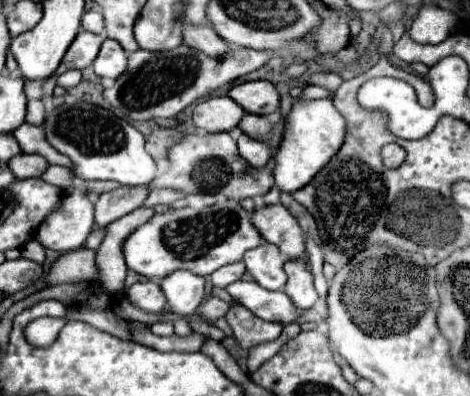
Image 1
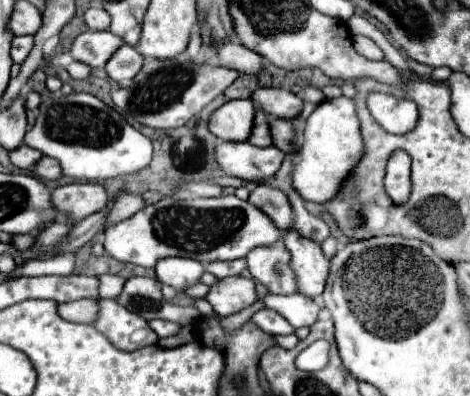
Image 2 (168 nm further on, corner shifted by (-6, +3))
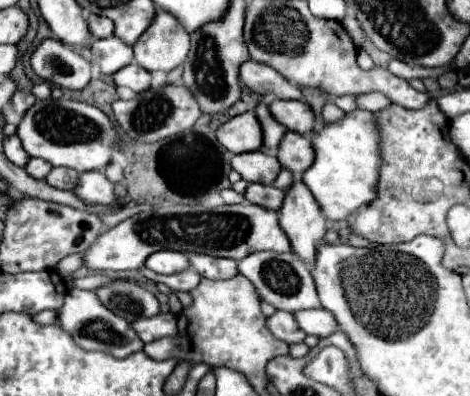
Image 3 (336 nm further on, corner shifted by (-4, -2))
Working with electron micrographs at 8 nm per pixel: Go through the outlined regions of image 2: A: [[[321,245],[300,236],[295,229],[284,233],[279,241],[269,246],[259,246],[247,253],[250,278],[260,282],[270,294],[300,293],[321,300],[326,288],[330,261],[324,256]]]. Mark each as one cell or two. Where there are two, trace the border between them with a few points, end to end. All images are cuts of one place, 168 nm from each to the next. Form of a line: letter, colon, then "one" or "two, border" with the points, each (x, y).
A: two, border (281, 237), (290, 256), (289, 266), (294, 275), (298, 292)

